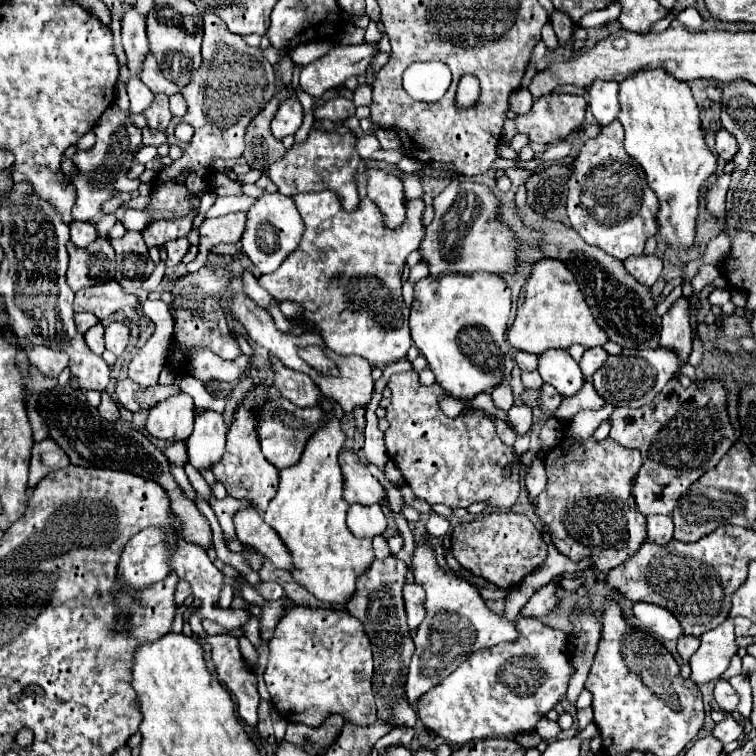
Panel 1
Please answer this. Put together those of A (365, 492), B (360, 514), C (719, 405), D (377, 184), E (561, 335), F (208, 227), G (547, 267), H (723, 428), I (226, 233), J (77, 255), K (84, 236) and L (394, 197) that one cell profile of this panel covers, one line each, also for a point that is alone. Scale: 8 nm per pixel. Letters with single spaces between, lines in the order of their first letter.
A
B
C H
D L
E G
F I
J
K

